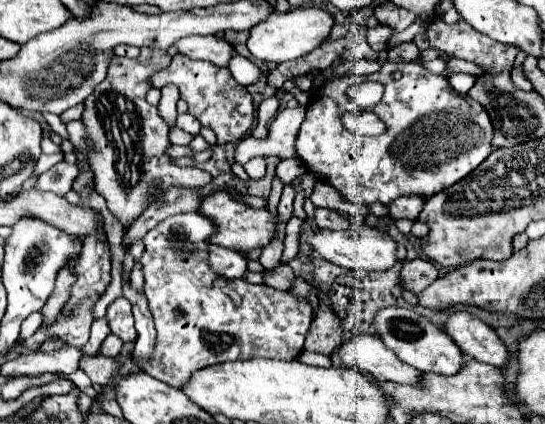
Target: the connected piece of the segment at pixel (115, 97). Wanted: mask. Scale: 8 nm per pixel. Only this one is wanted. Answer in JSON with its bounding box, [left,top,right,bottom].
[82,47,212,223]

